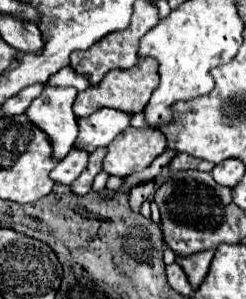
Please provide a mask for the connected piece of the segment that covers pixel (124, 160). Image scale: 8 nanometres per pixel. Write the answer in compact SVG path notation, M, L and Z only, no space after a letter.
M156 127L122 131L110 145L104 159L104 171L110 175L130 175L146 169L166 149L166 137Z

